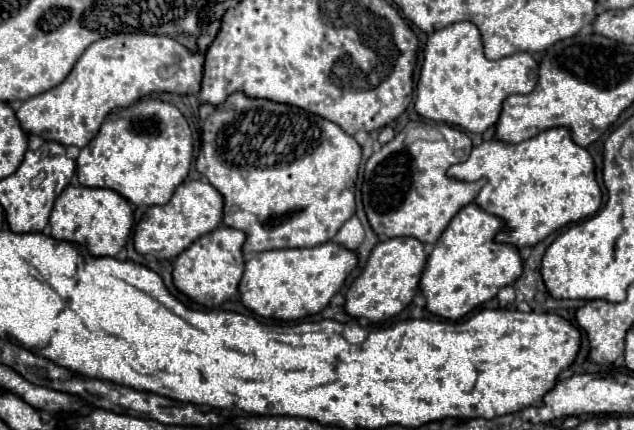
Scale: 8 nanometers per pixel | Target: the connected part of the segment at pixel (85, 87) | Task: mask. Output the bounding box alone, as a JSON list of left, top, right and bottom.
[16,34,204,148]

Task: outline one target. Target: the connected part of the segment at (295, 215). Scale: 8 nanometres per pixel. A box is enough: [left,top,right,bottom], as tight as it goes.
[196,92,362,252]

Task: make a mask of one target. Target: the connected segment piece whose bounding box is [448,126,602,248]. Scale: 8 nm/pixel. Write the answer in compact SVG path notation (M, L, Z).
M550 128L540 132L538 136L524 140L520 144L508 144L502 142L498 138L486 140L480 146L476 146L470 154L470 158L466 162L454 164L448 168L448 176L468 182L468 180L478 180L478 178L486 178L486 186L480 190L476 204L480 208L484 208L490 214L500 216L506 222L506 230L500 232L496 236L498 242L512 242L518 244L520 248L524 246L534 246L540 240L544 240L548 234L556 232L558 228L578 222L582 218L594 216L598 212L598 208L602 206L602 190L596 182L596 174L594 174L594 160L588 154L586 148L578 146L572 140L572 132L568 128Z

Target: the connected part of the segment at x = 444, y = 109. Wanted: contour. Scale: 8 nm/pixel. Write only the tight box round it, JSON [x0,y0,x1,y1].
[416,22,538,134]

